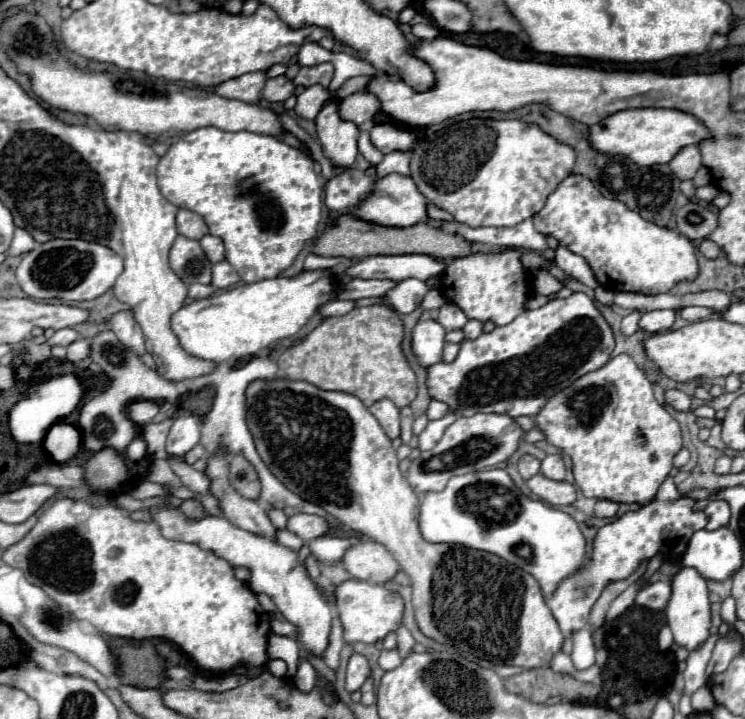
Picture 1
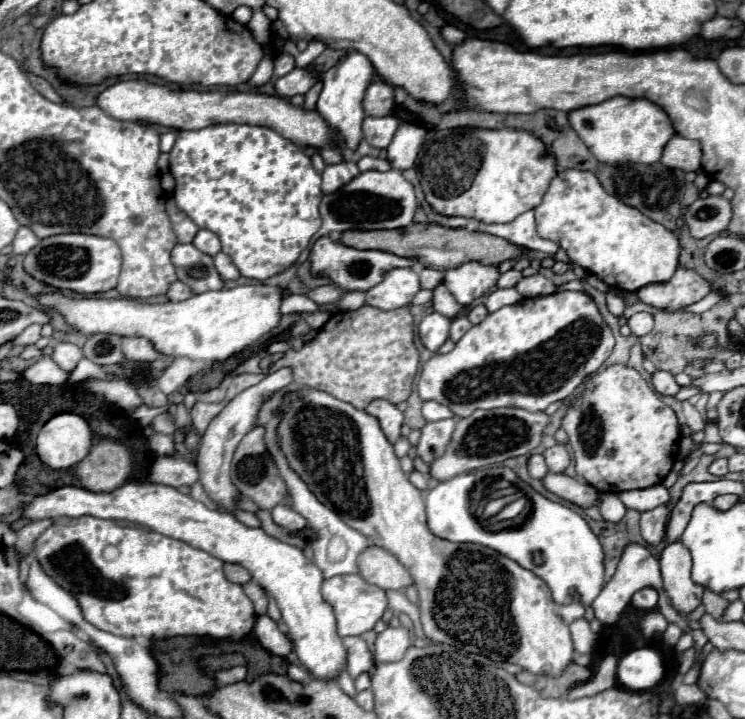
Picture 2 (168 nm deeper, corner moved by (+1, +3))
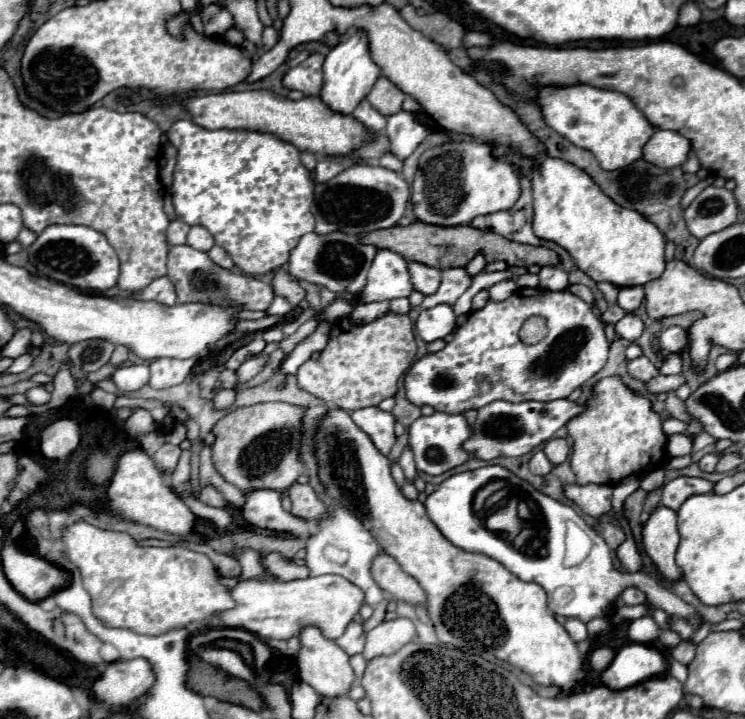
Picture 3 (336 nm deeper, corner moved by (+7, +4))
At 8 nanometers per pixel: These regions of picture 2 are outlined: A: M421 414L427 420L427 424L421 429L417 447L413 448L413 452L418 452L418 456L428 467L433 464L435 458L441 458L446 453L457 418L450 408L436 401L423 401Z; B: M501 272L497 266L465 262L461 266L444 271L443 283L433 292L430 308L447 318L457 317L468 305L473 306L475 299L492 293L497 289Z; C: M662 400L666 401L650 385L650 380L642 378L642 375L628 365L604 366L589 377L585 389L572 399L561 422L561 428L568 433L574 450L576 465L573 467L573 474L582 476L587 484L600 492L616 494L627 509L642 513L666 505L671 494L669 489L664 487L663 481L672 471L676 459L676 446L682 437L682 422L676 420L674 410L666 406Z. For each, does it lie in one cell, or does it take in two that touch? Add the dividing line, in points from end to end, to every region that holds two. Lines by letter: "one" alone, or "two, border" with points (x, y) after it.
A: two, border (455, 418), (449, 417), (427, 422)
B: two, border (442, 283), (451, 295), (463, 306)
C: two, border (662, 483), (623, 490), (617, 495)

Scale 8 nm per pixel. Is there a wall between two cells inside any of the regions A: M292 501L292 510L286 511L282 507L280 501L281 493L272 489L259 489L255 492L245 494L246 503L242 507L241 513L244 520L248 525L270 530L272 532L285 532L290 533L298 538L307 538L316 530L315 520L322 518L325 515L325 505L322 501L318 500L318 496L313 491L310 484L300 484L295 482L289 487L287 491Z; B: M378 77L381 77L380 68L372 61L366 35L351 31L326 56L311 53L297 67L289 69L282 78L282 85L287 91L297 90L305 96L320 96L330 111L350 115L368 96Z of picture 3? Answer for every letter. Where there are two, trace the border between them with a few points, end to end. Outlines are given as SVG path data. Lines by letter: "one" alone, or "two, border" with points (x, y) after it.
A: two, border (291, 511), (297, 516), (314, 522)
B: two, border (325, 56), (322, 64), (322, 83), (319, 95)

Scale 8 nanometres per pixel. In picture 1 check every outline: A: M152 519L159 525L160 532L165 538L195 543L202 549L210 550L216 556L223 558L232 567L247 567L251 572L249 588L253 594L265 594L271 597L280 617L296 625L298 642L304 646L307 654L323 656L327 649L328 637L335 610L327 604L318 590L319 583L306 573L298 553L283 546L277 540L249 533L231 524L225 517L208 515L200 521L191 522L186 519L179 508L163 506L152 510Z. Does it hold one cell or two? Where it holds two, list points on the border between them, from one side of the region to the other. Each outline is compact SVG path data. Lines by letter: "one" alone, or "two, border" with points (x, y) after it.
A: one

